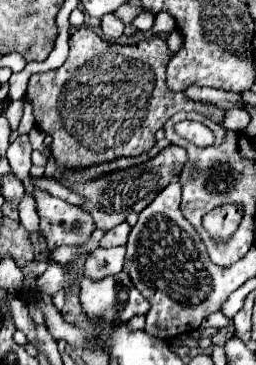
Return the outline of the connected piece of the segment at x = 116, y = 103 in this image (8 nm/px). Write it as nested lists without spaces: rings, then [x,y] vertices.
[[[80,27],[70,35],[70,55],[62,67],[46,73],[36,73],[28,81],[26,95],[34,105],[34,119],[42,131],[52,135],[52,155],[60,167],[86,167],[102,161],[110,161],[122,155],[140,155],[148,151],[156,141],[154,133],[178,111],[198,111],[212,121],[222,123],[224,111],[204,103],[190,101],[184,93],[170,91],[166,85],[166,65],[170,61],[166,41],[150,37],[138,45],[116,45],[102,41],[92,29]]]

